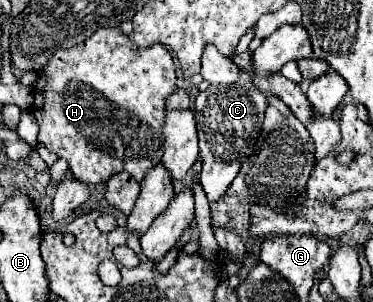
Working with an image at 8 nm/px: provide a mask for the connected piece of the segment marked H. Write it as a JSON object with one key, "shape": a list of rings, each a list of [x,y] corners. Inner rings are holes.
{"shape":[[[99,28],[91,38],[87,38],[83,44],[77,44],[73,48],[67,50],[57,50],[51,60],[45,64],[45,68],[41,70],[37,82],[33,84],[33,116],[37,118],[39,124],[39,142],[43,142],[51,152],[55,152],[59,158],[65,158],[69,162],[69,168],[73,172],[73,176],[85,184],[105,184],[111,176],[115,176],[117,172],[129,172],[139,184],[143,182],[143,178],[147,176],[149,170],[153,170],[157,164],[161,164],[161,156],[163,156],[163,124],[165,124],[165,114],[167,114],[167,98],[175,92],[175,62],[173,56],[169,54],[167,48],[163,48],[163,44],[153,44],[149,48],[137,48],[125,34],[121,34],[121,30],[117,28]]]}

